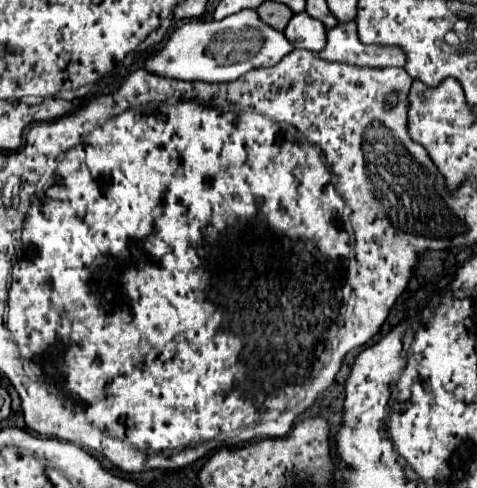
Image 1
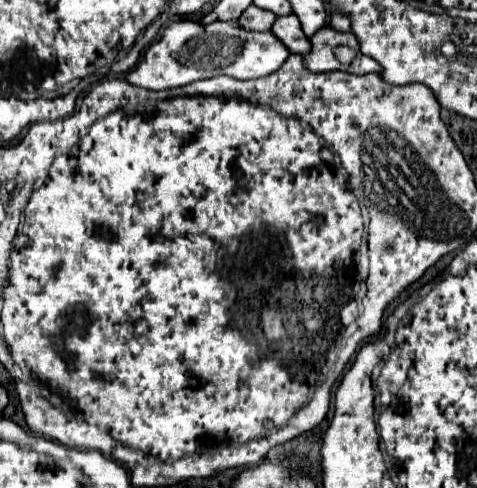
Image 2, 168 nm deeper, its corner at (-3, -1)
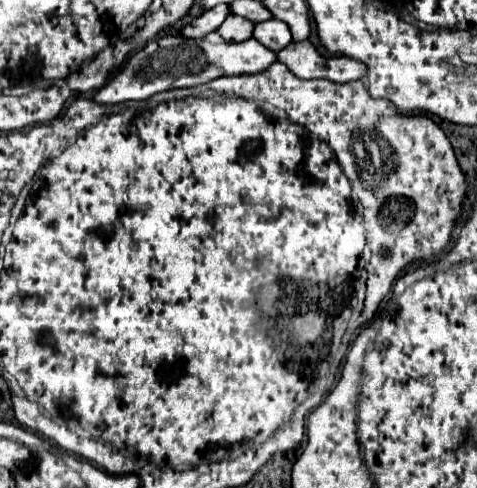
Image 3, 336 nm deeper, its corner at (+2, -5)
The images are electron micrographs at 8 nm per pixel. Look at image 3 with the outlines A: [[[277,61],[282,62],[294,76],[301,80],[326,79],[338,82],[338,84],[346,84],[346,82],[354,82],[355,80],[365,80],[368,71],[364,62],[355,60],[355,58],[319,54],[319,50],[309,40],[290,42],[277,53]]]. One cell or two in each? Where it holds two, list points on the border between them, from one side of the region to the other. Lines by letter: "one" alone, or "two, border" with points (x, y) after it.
A: one

